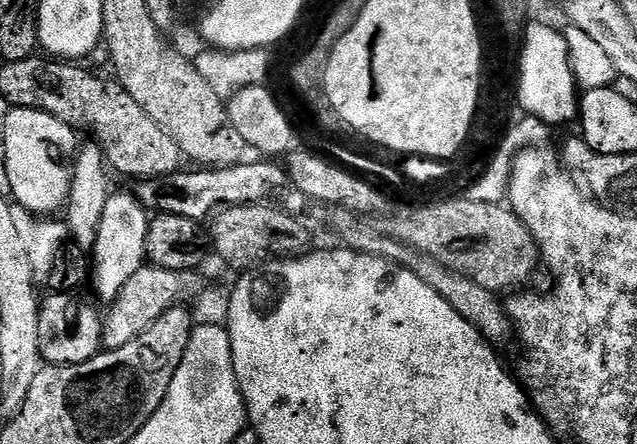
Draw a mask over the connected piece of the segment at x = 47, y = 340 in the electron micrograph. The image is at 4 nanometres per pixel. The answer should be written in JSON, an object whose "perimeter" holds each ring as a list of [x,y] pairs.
{"perimeter":[[[79,291],[52,292],[43,297],[38,314],[38,346],[45,365],[85,364],[102,351],[100,343],[106,340],[105,317],[100,317],[97,301],[91,295],[80,295],[84,294]]]}

